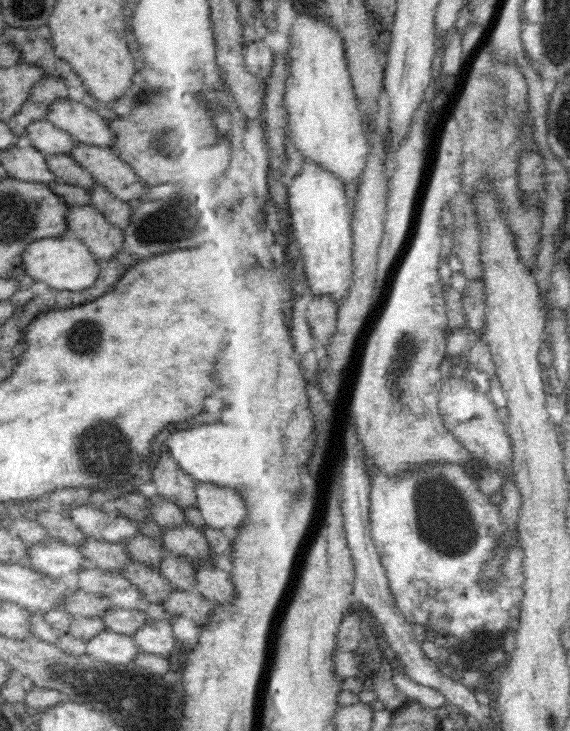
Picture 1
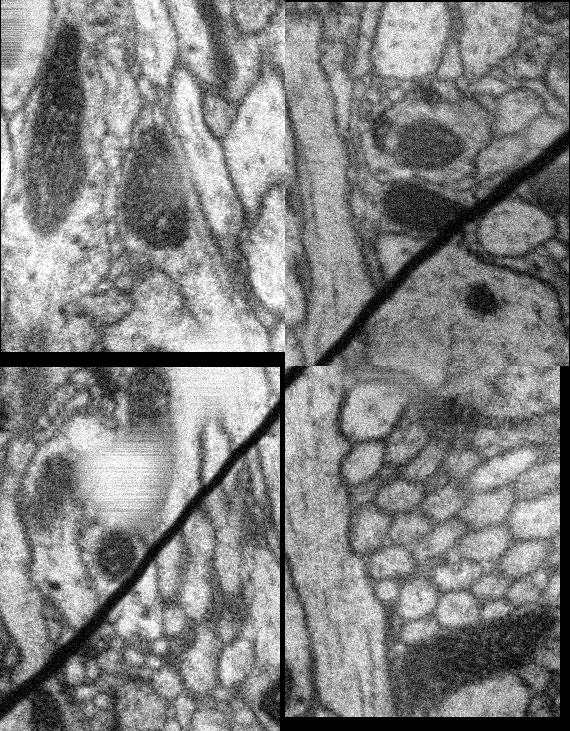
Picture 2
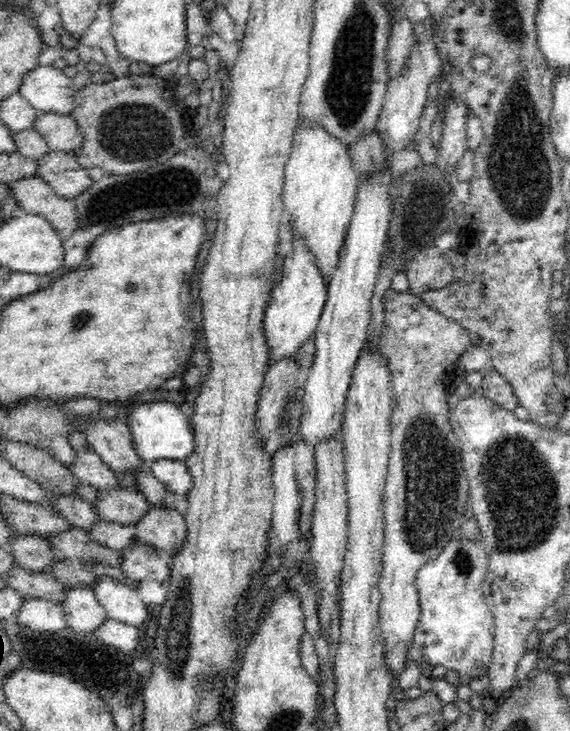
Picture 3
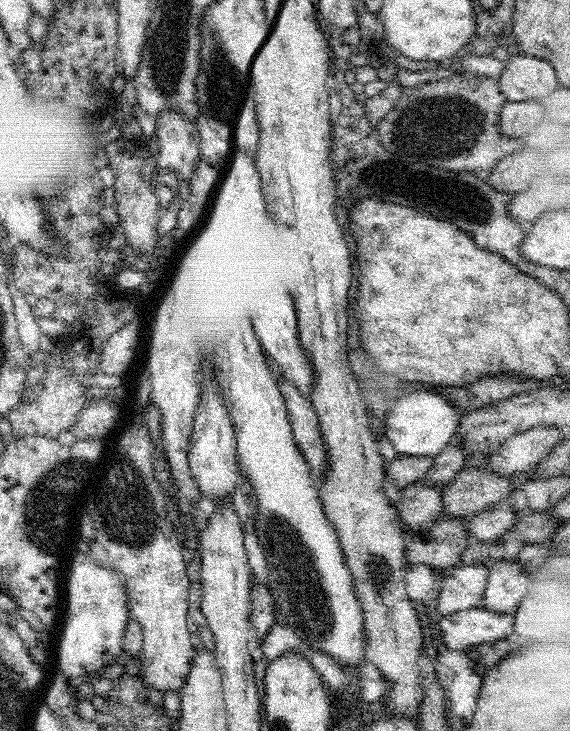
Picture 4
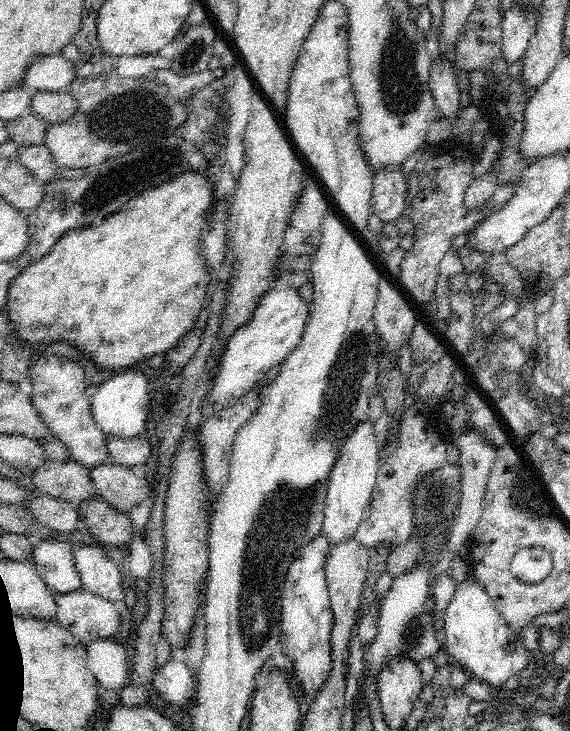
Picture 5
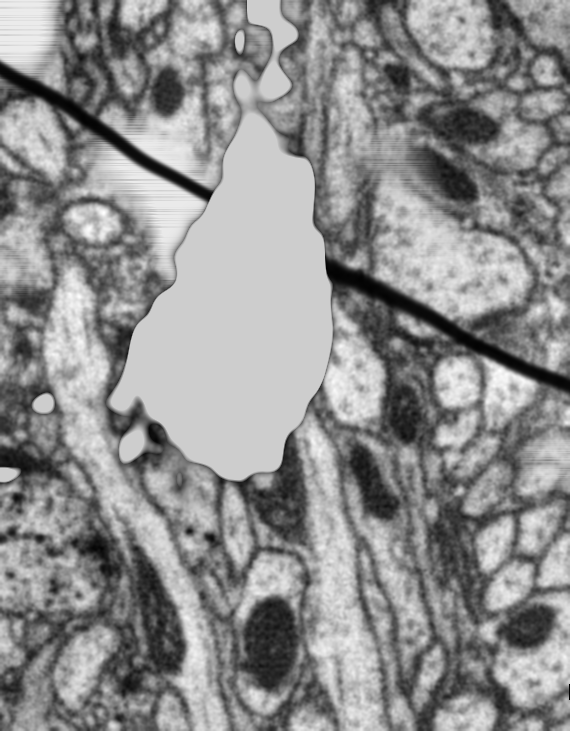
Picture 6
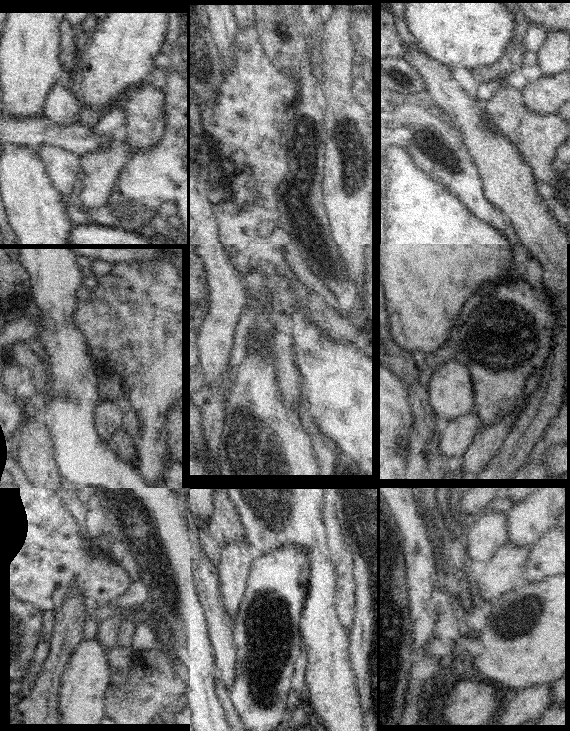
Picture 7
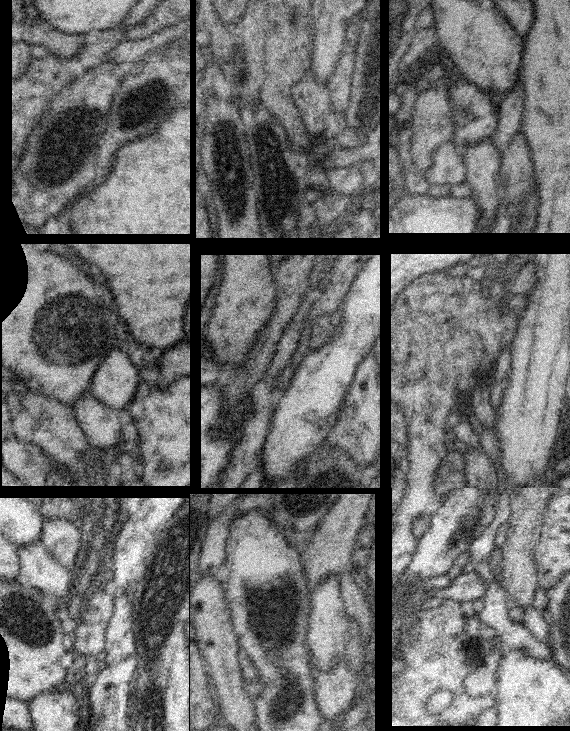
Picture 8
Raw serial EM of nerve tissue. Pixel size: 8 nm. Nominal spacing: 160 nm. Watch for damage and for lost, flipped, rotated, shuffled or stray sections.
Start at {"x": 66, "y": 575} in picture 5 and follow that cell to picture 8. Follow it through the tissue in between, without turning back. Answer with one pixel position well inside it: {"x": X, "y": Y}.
{"x": 2, "y": 509}

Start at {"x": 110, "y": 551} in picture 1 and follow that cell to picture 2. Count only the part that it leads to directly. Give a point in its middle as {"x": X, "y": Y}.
{"x": 493, "y": 508}

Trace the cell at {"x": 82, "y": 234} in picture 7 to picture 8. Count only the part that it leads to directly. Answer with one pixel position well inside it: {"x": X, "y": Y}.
{"x": 308, "y": 410}

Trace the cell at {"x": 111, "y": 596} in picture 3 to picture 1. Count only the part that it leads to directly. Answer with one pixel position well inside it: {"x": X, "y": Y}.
{"x": 156, "y": 638}

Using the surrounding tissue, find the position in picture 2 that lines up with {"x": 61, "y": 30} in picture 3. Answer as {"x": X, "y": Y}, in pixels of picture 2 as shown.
{"x": 507, "y": 41}

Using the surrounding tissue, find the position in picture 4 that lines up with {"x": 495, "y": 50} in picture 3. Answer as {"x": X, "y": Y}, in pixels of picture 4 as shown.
{"x": 79, "y": 53}

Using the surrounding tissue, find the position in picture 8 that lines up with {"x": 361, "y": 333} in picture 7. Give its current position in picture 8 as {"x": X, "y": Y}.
{"x": 230, "y": 356}

